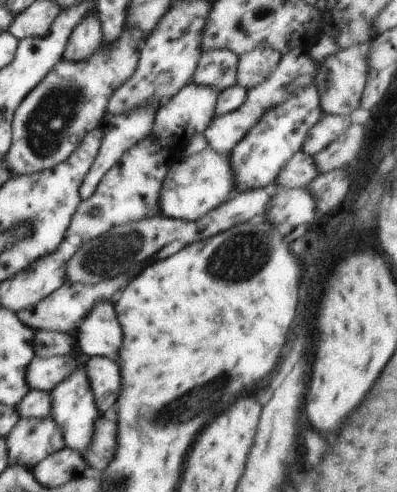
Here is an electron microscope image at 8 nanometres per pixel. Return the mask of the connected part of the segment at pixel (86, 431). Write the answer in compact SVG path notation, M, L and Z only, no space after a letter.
M76 350L74 356L83 361L83 367L81 367L81 369L75 369L69 377L65 377L61 383L57 384L55 389L50 391L52 399L50 417L53 417L55 423L61 427L63 431L63 441L65 441L66 447L75 449L75 451L82 455L89 449L89 445L91 445L93 439L93 425L95 421L97 421L97 418L100 417L100 411L95 403L91 385L89 385L89 377L87 377L87 355L83 355L83 353Z

